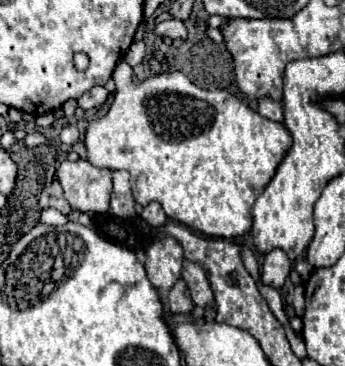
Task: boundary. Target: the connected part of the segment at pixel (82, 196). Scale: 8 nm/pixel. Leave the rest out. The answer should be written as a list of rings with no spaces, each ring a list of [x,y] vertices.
[[[88,160],[62,162],[56,178],[64,188],[64,196],[74,210],[104,214],[110,208],[112,172],[96,168]]]

